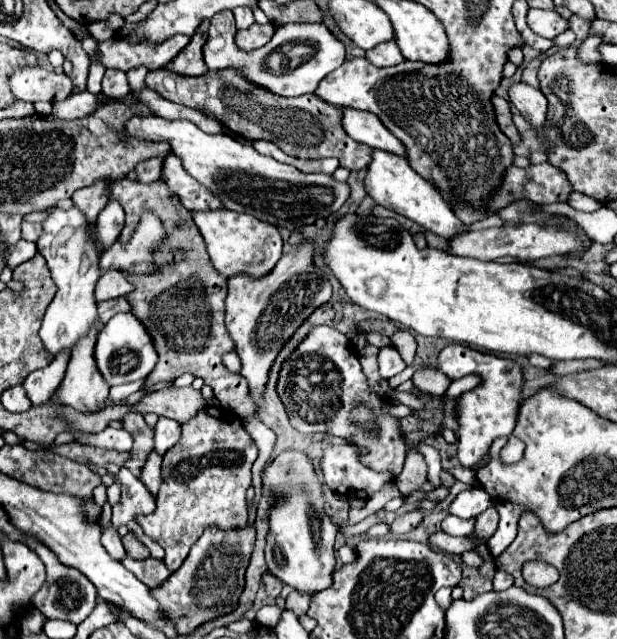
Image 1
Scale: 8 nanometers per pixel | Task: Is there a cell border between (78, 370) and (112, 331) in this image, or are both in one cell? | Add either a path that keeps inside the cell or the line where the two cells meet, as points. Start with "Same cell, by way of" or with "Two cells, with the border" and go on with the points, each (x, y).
Two cells, with the border (102, 324), (102, 328), (100, 328), (97, 335), (97, 342), (95, 343), (94, 358), (103, 379), (105, 379), (110, 387)

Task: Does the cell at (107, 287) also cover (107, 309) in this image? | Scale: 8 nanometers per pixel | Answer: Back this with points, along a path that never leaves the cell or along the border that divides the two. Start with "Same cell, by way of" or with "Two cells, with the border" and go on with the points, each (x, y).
Two cells, with the border (96, 302), (106, 301), (107, 299), (114, 299), (125, 296)

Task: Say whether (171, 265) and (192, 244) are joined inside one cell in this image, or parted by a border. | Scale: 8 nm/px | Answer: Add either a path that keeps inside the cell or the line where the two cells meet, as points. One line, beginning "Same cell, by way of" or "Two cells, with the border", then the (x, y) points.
Same cell, by way of (174, 267), (194, 258)

